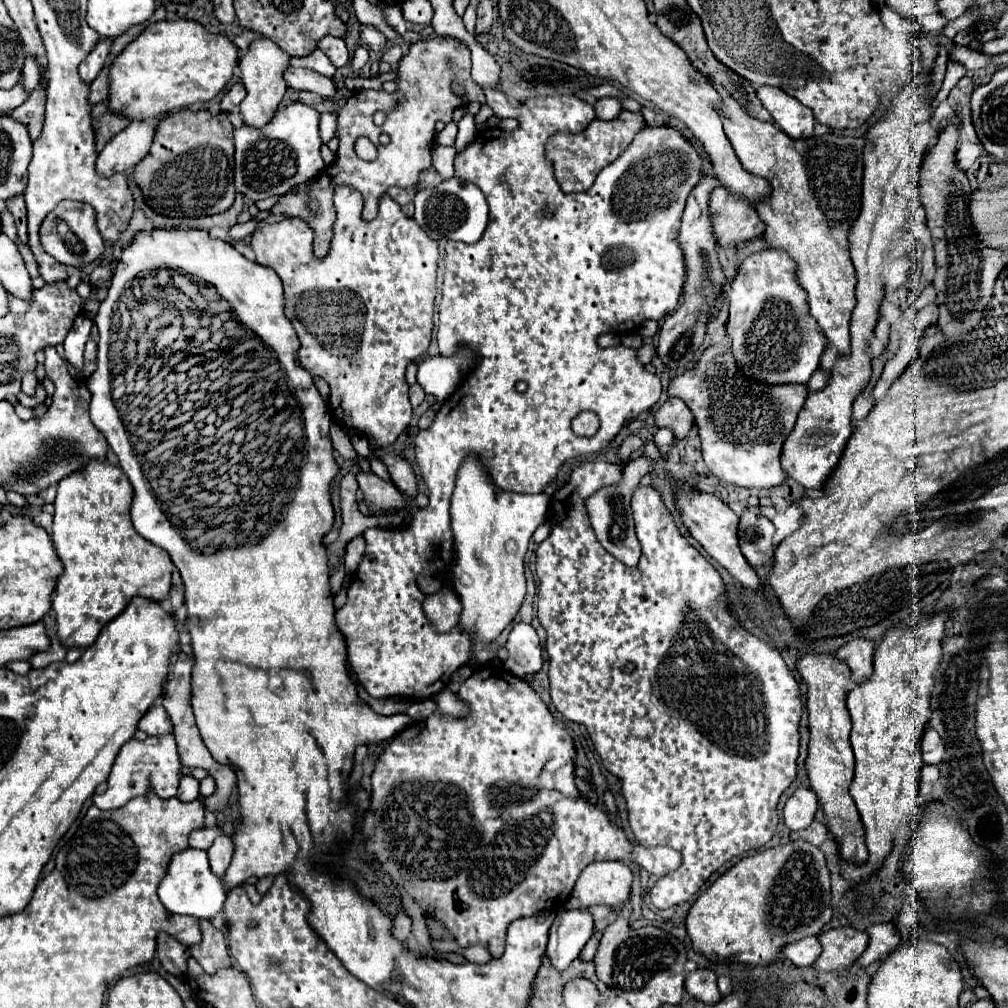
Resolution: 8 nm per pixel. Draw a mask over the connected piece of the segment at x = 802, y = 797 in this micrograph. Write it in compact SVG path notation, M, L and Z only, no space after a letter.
M797 788L783 808L783 820L789 830L803 830L813 822L817 796L811 788Z

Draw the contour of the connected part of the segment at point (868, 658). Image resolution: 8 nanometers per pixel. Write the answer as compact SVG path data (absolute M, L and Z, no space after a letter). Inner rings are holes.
M855 638L837 650L837 658L847 662L847 666L851 668L851 678L855 684L863 682L871 674L873 646L875 644L869 638Z

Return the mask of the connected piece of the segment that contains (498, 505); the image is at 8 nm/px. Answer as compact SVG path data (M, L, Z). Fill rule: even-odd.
M465 460L457 474L457 486L451 500L451 528L455 534L455 560L453 560L453 588L463 604L459 626L475 642L491 644L515 618L523 598L525 598L525 574L523 558L527 544L539 524L547 520L549 496L547 494L513 494L501 492L485 474L485 468L473 460Z

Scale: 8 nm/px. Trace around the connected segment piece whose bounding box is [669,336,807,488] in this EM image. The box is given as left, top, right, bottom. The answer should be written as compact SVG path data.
M729 338L709 346L697 368L673 378L669 396L683 398L695 416L701 436L701 452L707 468L725 484L743 488L773 488L787 480L781 466L781 448L795 426L807 398L805 386L767 386L747 380L729 352Z

